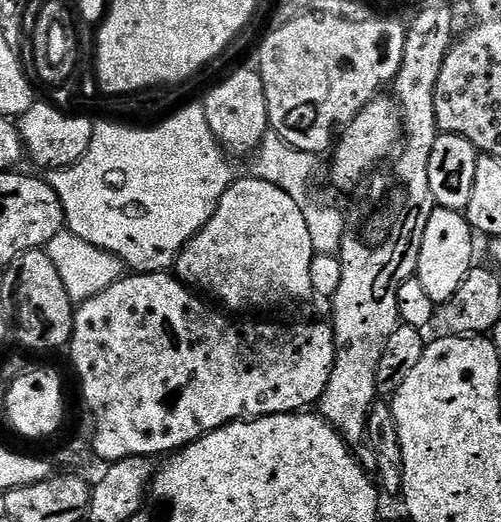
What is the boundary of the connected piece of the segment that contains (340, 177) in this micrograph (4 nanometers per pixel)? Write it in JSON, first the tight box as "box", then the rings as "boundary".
{"box":[332,95,402,190],"boundary":[[[389,95],[374,97],[371,103],[367,103],[367,107],[363,107],[363,111],[359,111],[359,115],[355,115],[353,121],[344,126],[343,132],[336,138],[335,148],[332,150],[334,183],[341,189],[356,190],[356,185],[361,181],[361,173],[367,172],[402,137],[401,108],[396,100]]]}

